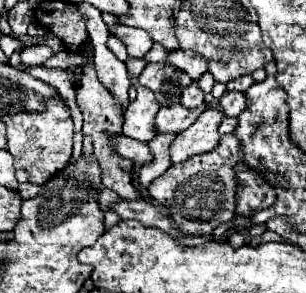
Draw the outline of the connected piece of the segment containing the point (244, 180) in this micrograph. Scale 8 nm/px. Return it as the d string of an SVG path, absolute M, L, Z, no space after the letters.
M238 166L238 216L252 216L258 210L270 208L276 202L276 192L258 174L246 166Z

